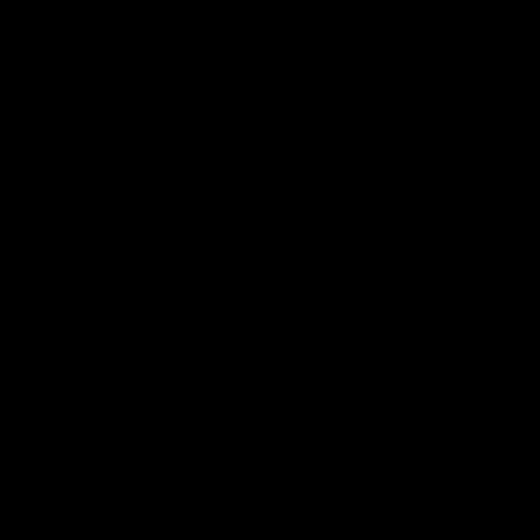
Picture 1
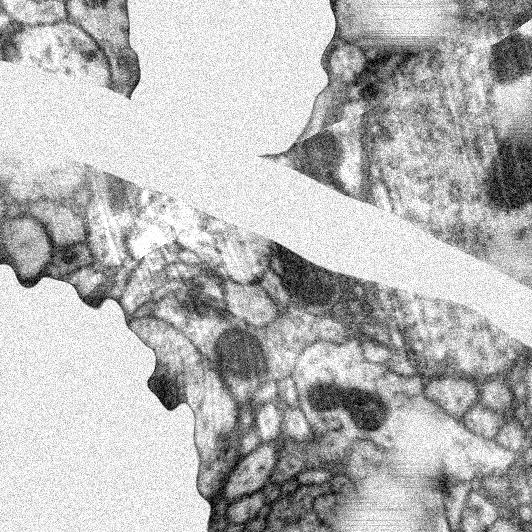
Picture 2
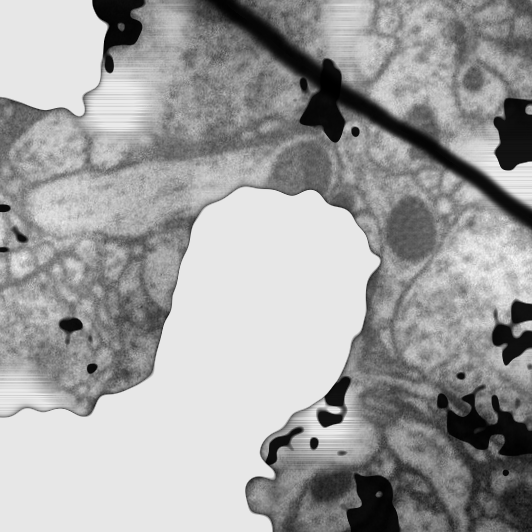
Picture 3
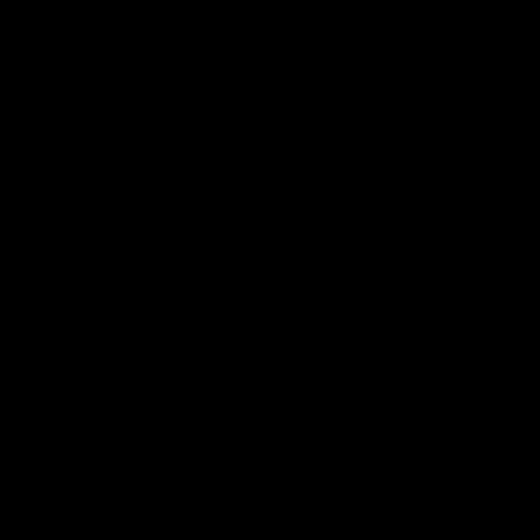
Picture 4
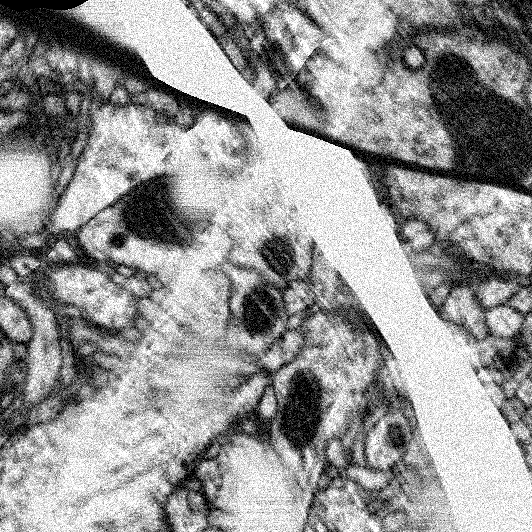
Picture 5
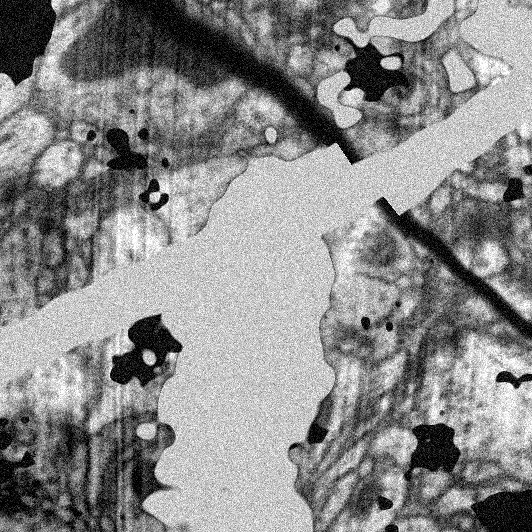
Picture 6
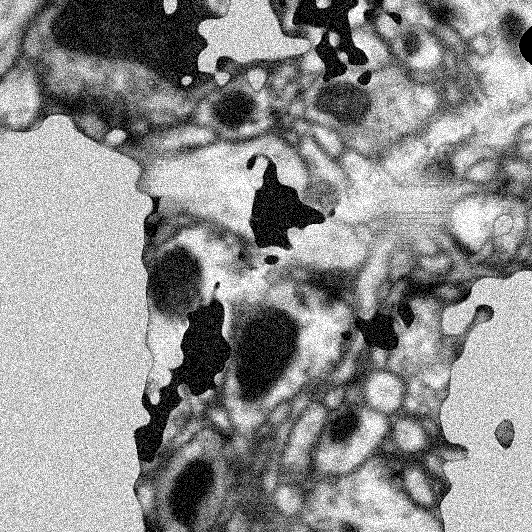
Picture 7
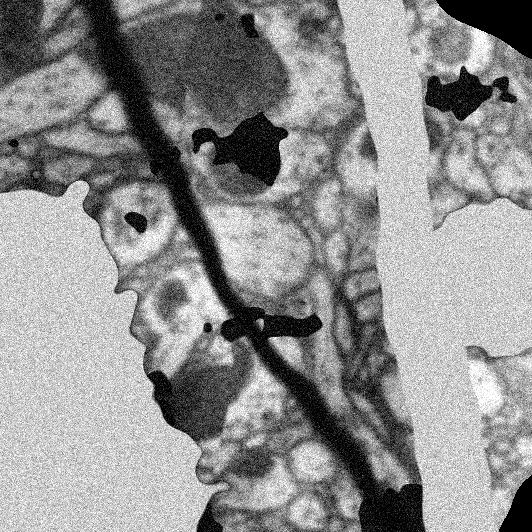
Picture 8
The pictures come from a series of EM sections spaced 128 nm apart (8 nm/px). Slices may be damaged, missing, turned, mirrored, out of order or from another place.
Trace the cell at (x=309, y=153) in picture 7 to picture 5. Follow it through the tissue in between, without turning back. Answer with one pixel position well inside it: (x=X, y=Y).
(x=325, y=273)

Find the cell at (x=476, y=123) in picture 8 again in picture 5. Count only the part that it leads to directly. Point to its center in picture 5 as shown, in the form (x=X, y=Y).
(x=501, y=322)

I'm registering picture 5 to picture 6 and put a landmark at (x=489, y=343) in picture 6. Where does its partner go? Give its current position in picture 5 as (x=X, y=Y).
(x=175, y=440)

